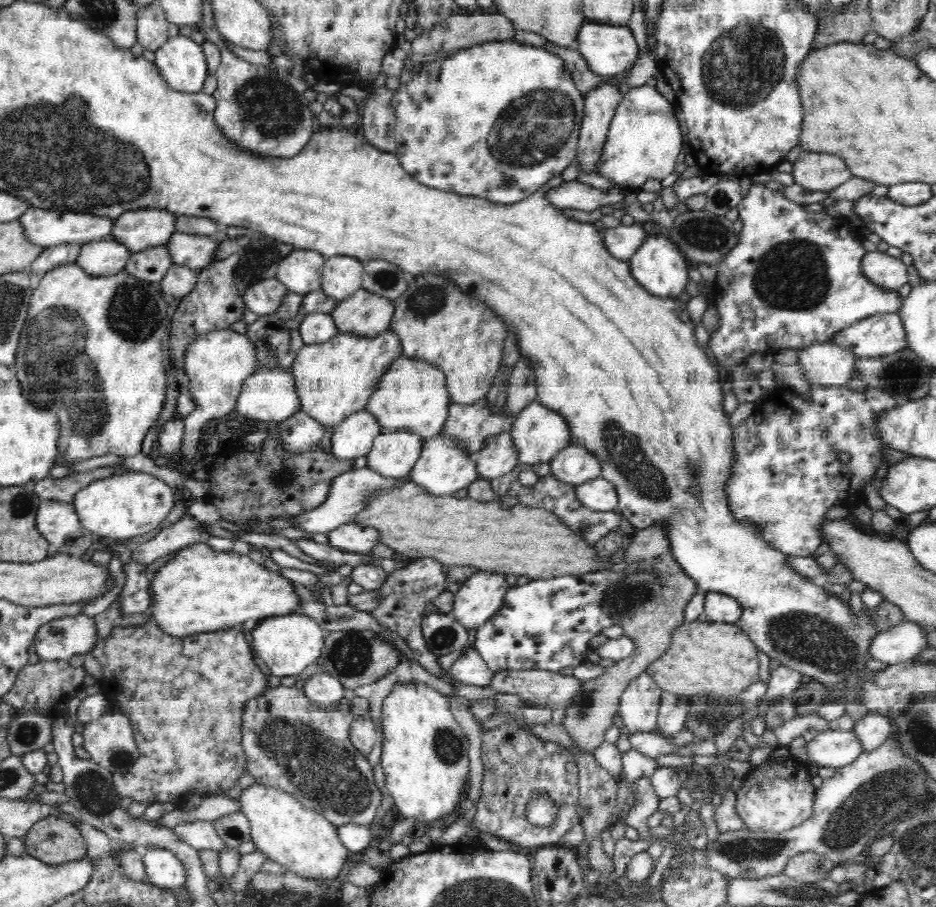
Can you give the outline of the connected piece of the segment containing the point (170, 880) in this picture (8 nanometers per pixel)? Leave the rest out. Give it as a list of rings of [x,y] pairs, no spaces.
[[[152,849],[144,853],[147,882],[163,889],[182,886],[187,880],[187,869],[176,854],[165,849]]]

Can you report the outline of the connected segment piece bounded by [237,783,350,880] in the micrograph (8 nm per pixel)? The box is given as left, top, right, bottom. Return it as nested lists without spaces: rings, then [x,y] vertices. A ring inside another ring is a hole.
[[[264,784],[242,790],[239,811],[250,821],[251,842],[269,860],[304,878],[333,880],[344,868],[350,852],[340,842],[338,826],[324,815],[306,808],[296,797]]]

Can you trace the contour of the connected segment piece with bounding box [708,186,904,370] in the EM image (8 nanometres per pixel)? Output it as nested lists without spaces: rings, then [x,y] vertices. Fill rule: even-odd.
[[[751,186],[750,194],[743,198],[737,206],[739,211],[739,218],[743,222],[742,231],[738,234],[739,240],[737,241],[734,249],[724,258],[721,266],[719,267],[716,276],[715,285],[710,289],[709,301],[711,305],[716,308],[720,316],[720,326],[710,334],[709,346],[717,360],[717,364],[724,368],[730,368],[737,365],[745,364],[753,354],[762,352],[765,355],[775,355],[784,350],[784,348],[792,348],[794,350],[801,349],[802,347],[810,346],[814,343],[826,343],[829,338],[854,324],[862,319],[868,319],[870,316],[882,315],[884,313],[898,312],[904,304],[904,299],[898,294],[898,291],[888,288],[879,288],[879,286],[872,285],[868,281],[868,277],[864,277],[863,272],[863,258],[867,254],[865,248],[862,248],[862,242],[854,236],[854,232],[848,228],[848,224],[844,222],[845,217],[830,218],[830,215],[820,214],[820,208],[816,211],[806,212],[802,206],[786,200],[780,191],[770,190],[770,187],[764,186]]]

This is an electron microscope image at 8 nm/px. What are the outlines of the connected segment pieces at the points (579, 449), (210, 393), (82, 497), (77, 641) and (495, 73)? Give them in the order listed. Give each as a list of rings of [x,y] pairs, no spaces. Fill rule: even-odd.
[[[568,445],[554,459],[549,460],[551,475],[562,484],[573,487],[584,484],[601,476],[600,460],[587,448],[580,445]]]
[[[232,329],[215,330],[200,335],[187,348],[184,357],[184,373],[188,376],[187,393],[194,399],[194,410],[183,417],[184,440],[180,448],[187,460],[201,449],[202,430],[212,419],[232,413],[244,382],[258,369],[258,350],[250,337]]]
[[[128,471],[111,477],[106,477],[88,484],[76,493],[74,505],[77,516],[80,518],[81,525],[101,538],[113,538],[114,540],[124,541],[127,538],[138,538],[140,540],[150,536],[159,530],[160,524],[166,516],[173,510],[174,491],[166,482],[150,475],[146,472]]]
[[[84,614],[78,616],[64,616],[43,624],[35,636],[36,654],[39,660],[66,660],[74,654],[84,654],[91,650],[98,641],[96,621]]]
[[[488,41],[476,45],[472,45],[468,48],[460,49],[456,51],[453,55],[449,55],[445,59],[440,61],[434,61],[422,66],[421,71],[412,77],[410,81],[407,82],[406,86],[400,85],[396,90],[394,90],[394,98],[392,98],[392,105],[394,111],[396,111],[396,150],[395,155],[399,158],[402,168],[414,177],[420,184],[429,186],[430,188],[438,188],[446,192],[459,193],[466,196],[478,196],[495,203],[502,204],[512,204],[520,202],[525,198],[528,198],[533,192],[536,192],[544,184],[548,183],[550,179],[554,179],[557,176],[561,176],[562,171],[570,166],[570,163],[575,162],[578,152],[578,140],[579,132],[581,127],[581,122],[584,116],[584,97],[575,85],[573,78],[571,77],[570,71],[566,70],[564,66],[564,61],[555,54],[552,54],[546,47],[540,48],[539,46],[532,46],[530,44],[520,43],[518,41]]]

